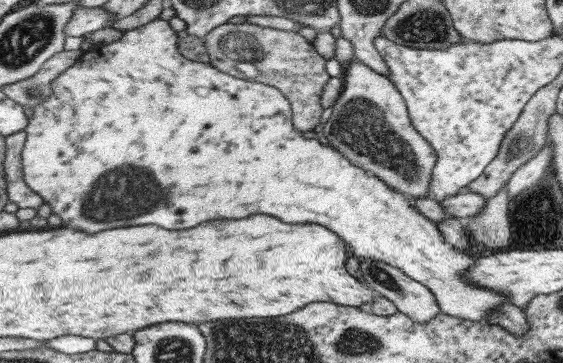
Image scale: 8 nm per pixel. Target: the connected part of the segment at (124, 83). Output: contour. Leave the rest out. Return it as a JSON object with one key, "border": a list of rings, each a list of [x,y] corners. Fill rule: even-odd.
{"border":[[[156,18],[137,29],[126,31],[120,39],[112,41],[108,44],[94,44],[92,48],[83,53],[74,66],[64,71],[60,77],[52,82],[52,96],[44,99],[40,105],[34,107],[32,116],[30,116],[29,124],[25,128],[28,132],[28,139],[22,151],[22,164],[24,164],[24,180],[28,182],[28,186],[38,192],[46,204],[50,204],[54,208],[53,213],[58,215],[62,221],[62,226],[68,228],[76,228],[78,231],[84,230],[88,234],[96,234],[102,230],[110,230],[110,228],[122,228],[122,226],[144,226],[144,224],[160,224],[162,228],[168,230],[186,230],[186,228],[194,228],[202,222],[208,220],[216,220],[216,218],[248,218],[252,214],[272,214],[288,224],[324,224],[332,231],[338,233],[350,251],[356,256],[366,260],[378,260],[378,262],[386,262],[390,266],[400,268],[404,274],[408,274],[410,278],[426,284],[434,296],[436,302],[440,306],[440,310],[444,314],[450,316],[458,316],[458,318],[473,321],[474,323],[483,323],[484,325],[494,325],[491,320],[492,314],[498,314],[502,304],[506,302],[506,295],[496,291],[496,289],[486,289],[480,287],[478,283],[470,281],[466,277],[466,272],[476,266],[477,255],[469,254],[463,251],[458,246],[449,242],[444,233],[440,231],[440,227],[436,222],[430,220],[424,213],[420,213],[411,202],[412,198],[404,193],[400,193],[389,185],[385,180],[371,174],[369,171],[360,168],[359,165],[352,164],[343,152],[332,147],[330,144],[324,145],[318,142],[318,139],[306,138],[300,129],[294,128],[292,124],[293,112],[291,100],[276,87],[269,84],[249,81],[247,78],[232,76],[222,72],[215,65],[204,62],[196,62],[188,60],[182,52],[180,52],[180,38],[176,35],[177,32],[172,30],[169,20]],[[116,144],[132,144],[130,148],[110,148]],[[162,170],[164,170],[164,184],[156,182],[156,174],[162,178]]]}

